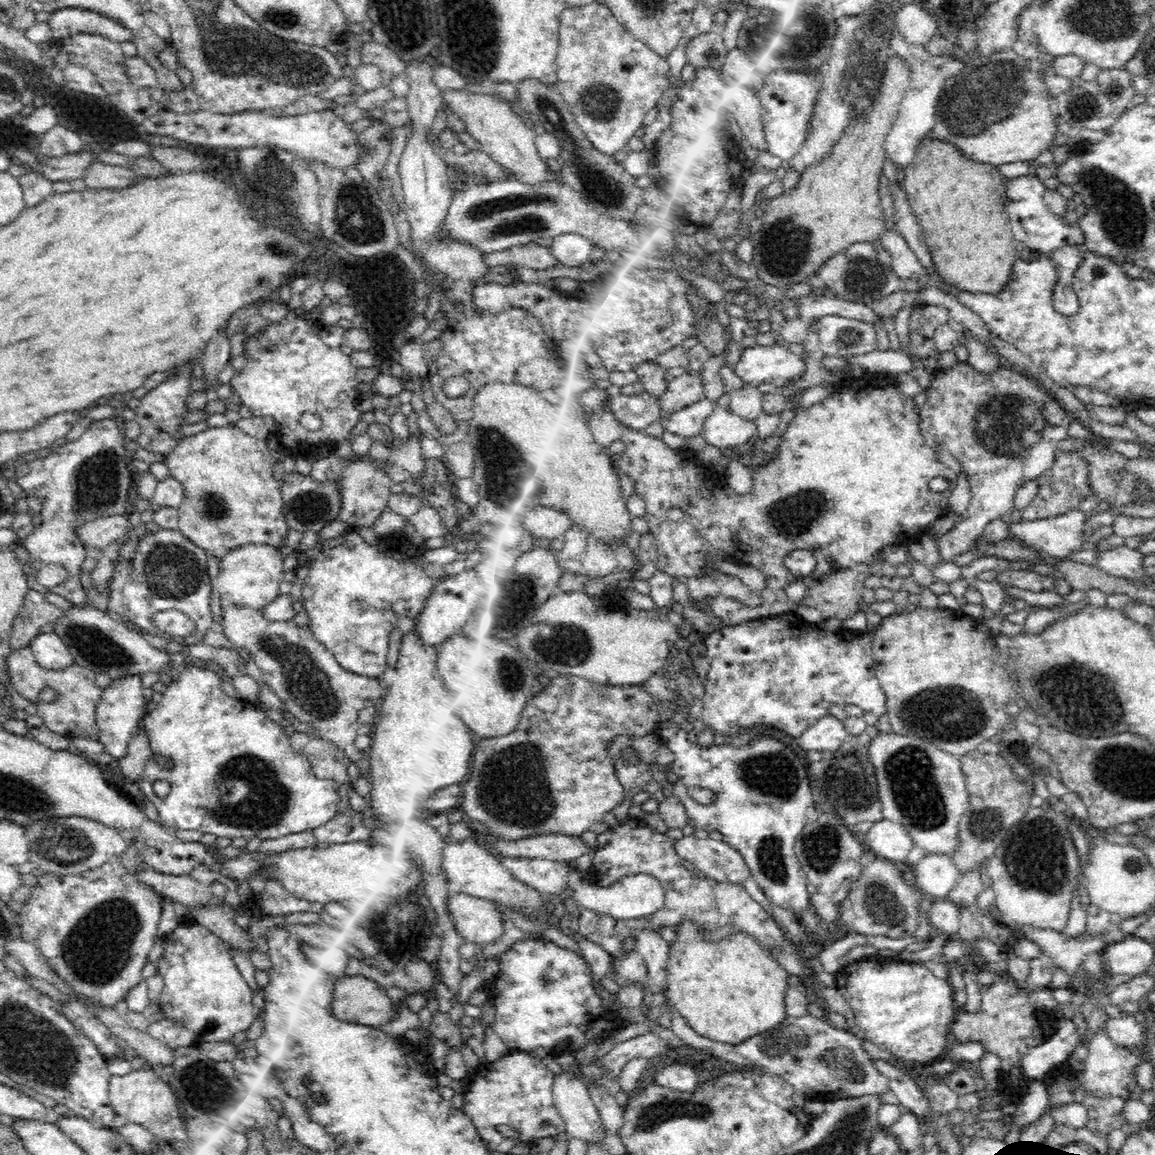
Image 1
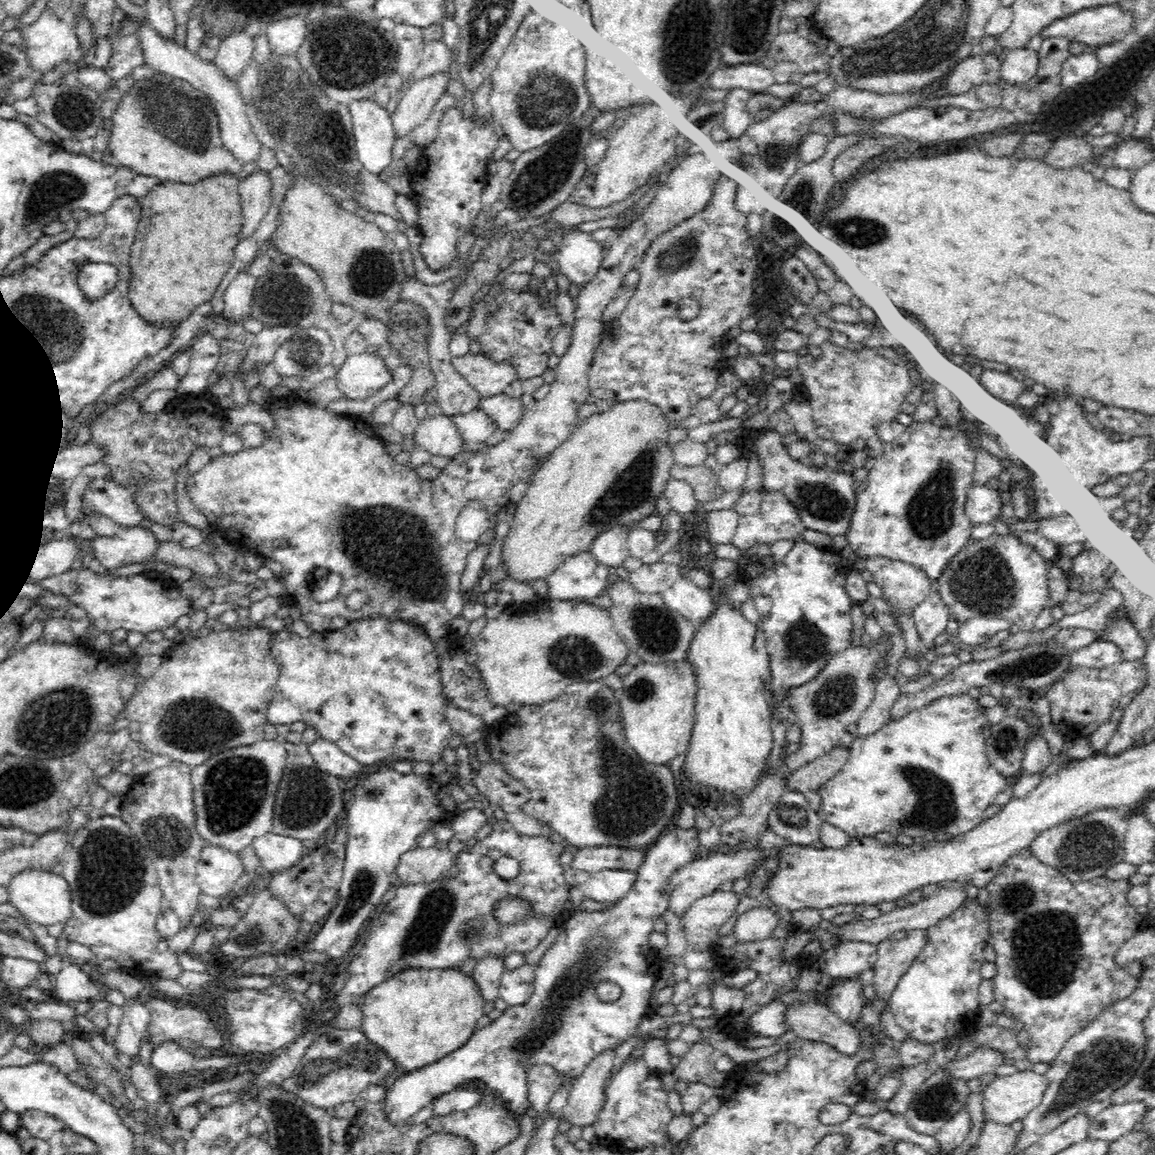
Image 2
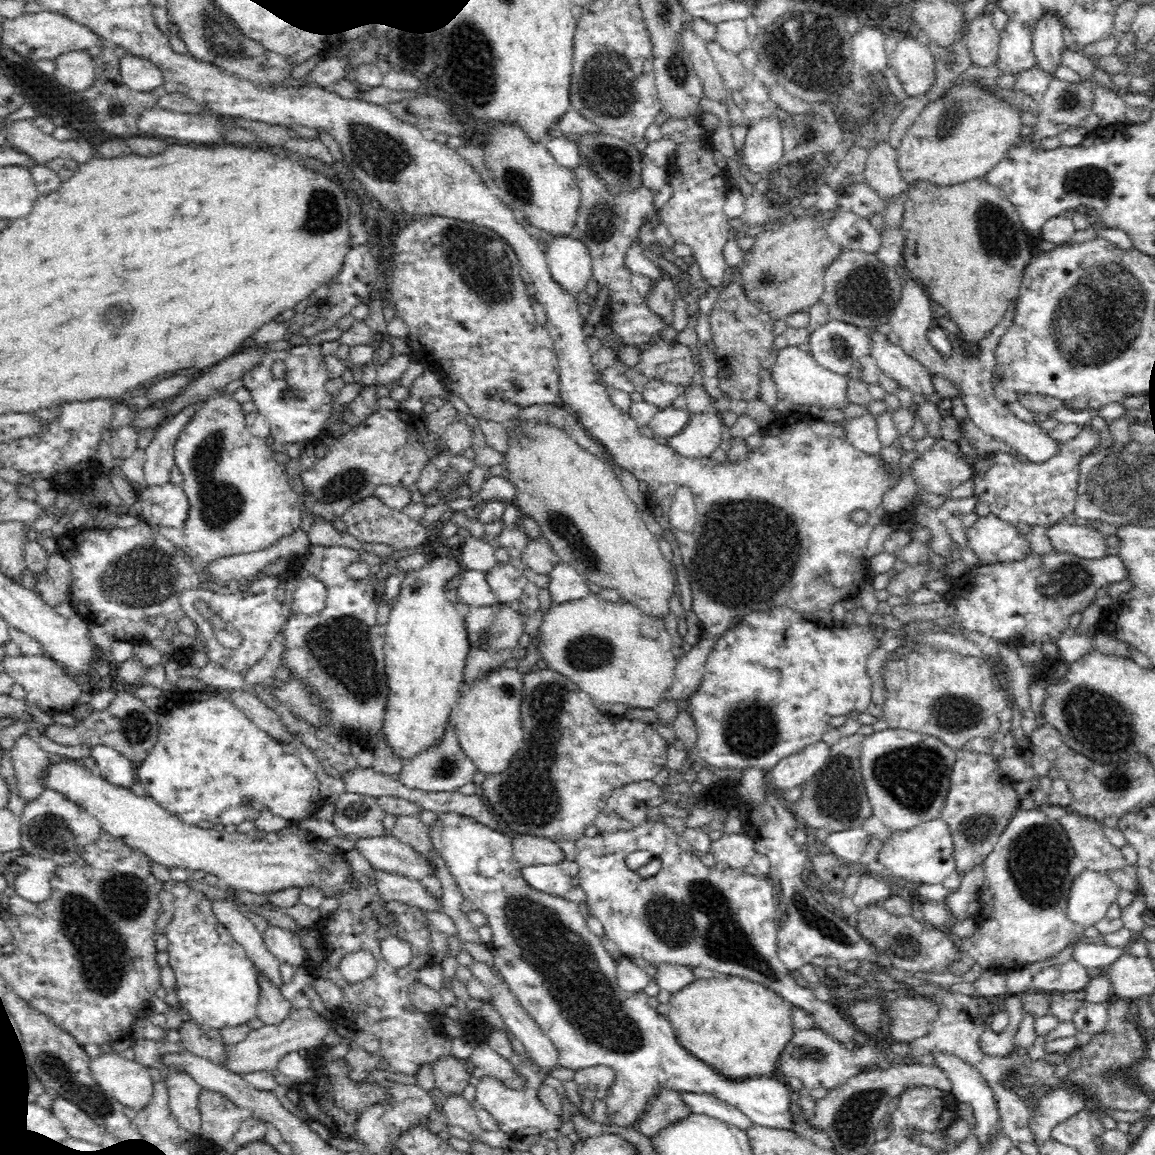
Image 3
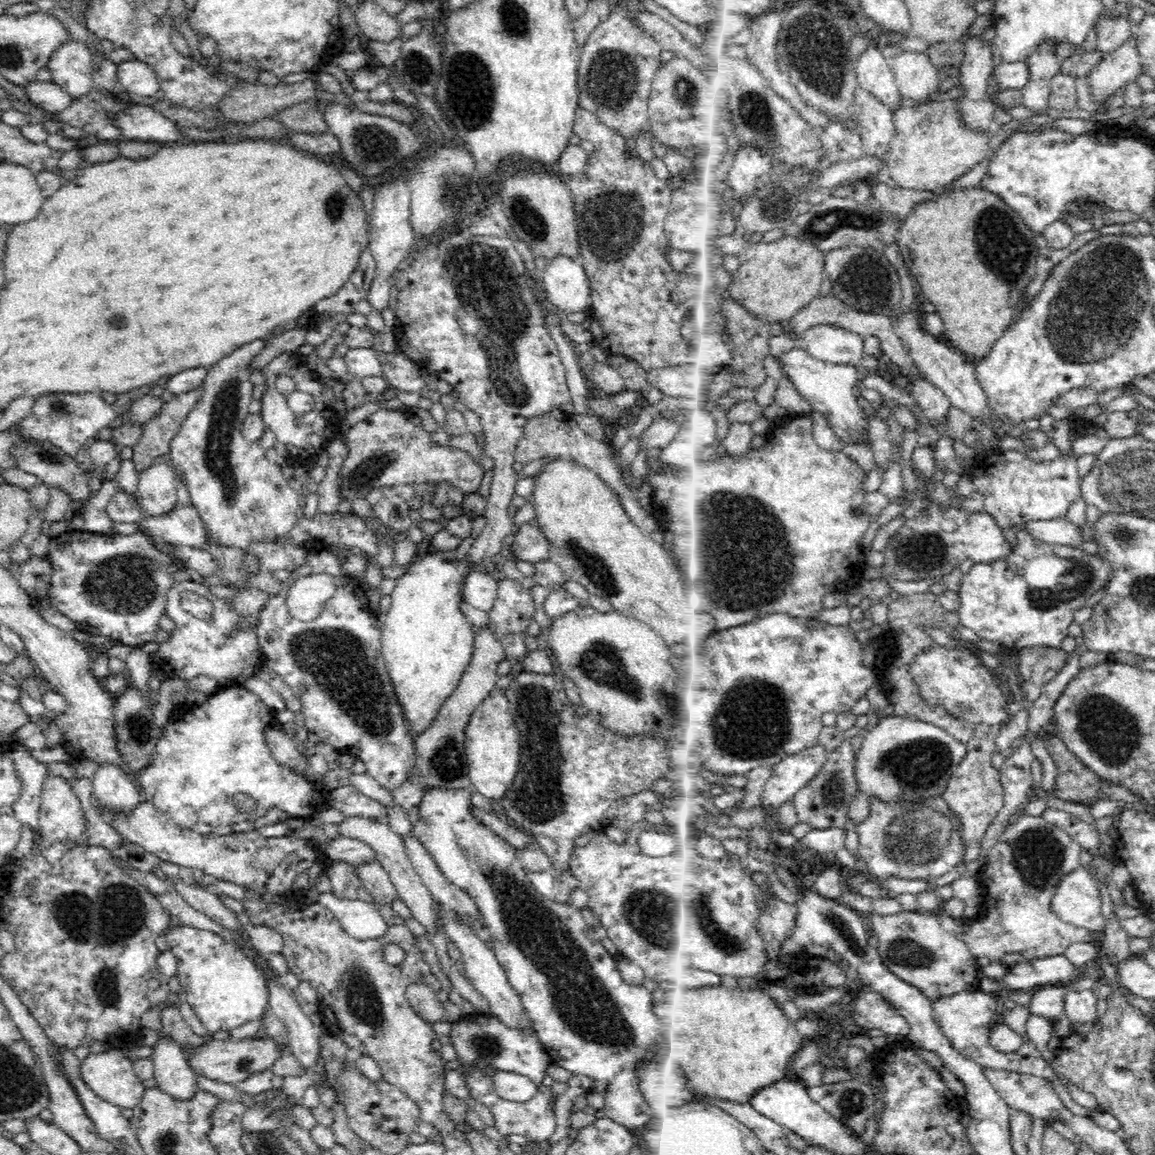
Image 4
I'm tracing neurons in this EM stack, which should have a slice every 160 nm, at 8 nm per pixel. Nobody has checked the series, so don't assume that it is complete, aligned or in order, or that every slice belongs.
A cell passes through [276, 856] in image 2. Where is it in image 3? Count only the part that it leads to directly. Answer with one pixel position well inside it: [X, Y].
[848, 845]

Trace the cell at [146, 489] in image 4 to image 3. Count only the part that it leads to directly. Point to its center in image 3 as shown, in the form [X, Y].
[161, 453]

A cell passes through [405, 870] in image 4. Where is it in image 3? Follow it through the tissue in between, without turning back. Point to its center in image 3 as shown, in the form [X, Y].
[354, 814]

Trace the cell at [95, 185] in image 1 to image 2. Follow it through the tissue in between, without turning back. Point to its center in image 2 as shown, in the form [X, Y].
[1066, 152]

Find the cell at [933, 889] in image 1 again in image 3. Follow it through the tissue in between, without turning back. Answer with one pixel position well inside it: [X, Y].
[926, 855]

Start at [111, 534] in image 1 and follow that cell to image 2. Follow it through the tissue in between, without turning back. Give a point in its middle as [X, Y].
[1067, 529]

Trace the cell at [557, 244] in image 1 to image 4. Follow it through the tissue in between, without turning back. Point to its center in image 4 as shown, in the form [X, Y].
[565, 282]

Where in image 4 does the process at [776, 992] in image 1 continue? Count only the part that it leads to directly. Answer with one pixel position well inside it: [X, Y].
[729, 1043]

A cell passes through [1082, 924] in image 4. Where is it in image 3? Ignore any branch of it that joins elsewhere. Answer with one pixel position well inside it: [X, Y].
[1089, 899]

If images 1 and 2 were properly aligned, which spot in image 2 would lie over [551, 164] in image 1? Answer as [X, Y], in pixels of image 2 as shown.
[596, 165]

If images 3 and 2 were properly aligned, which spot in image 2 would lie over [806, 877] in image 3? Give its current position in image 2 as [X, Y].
[341, 884]

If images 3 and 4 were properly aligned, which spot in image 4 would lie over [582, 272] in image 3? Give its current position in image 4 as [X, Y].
[582, 276]

